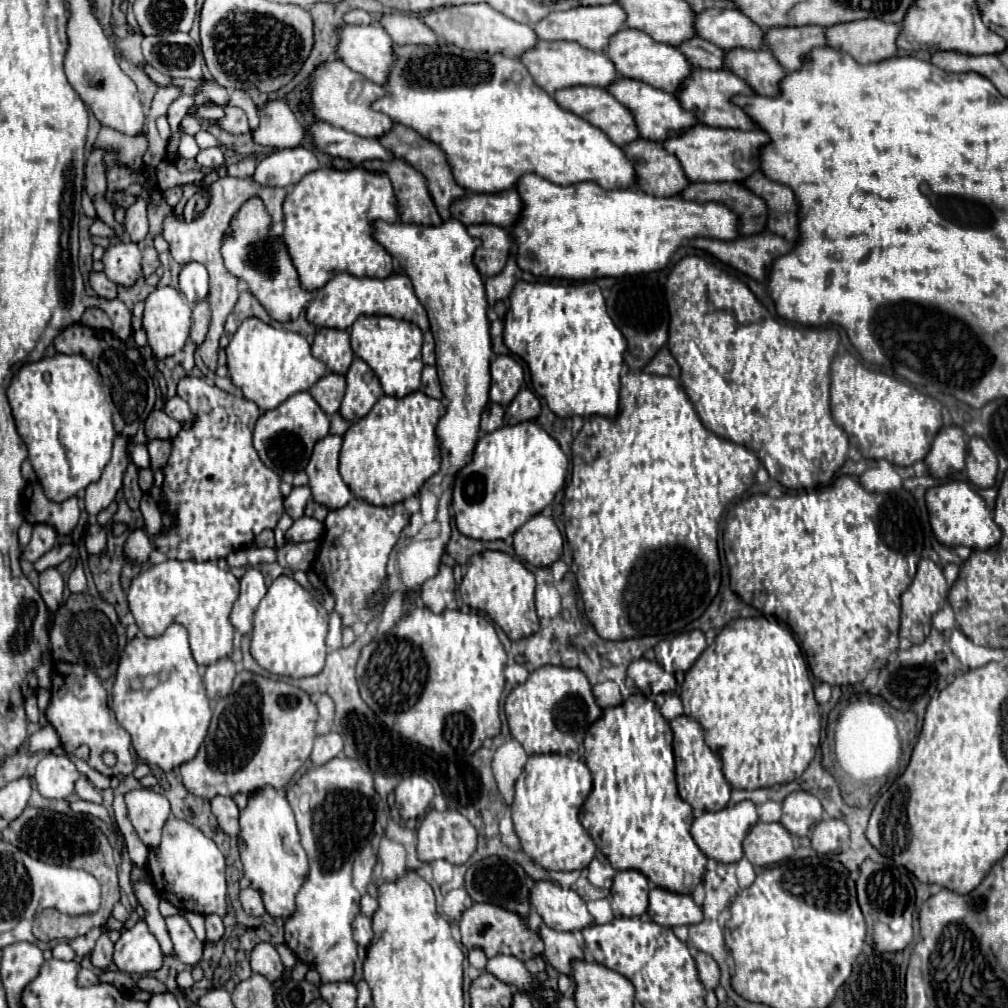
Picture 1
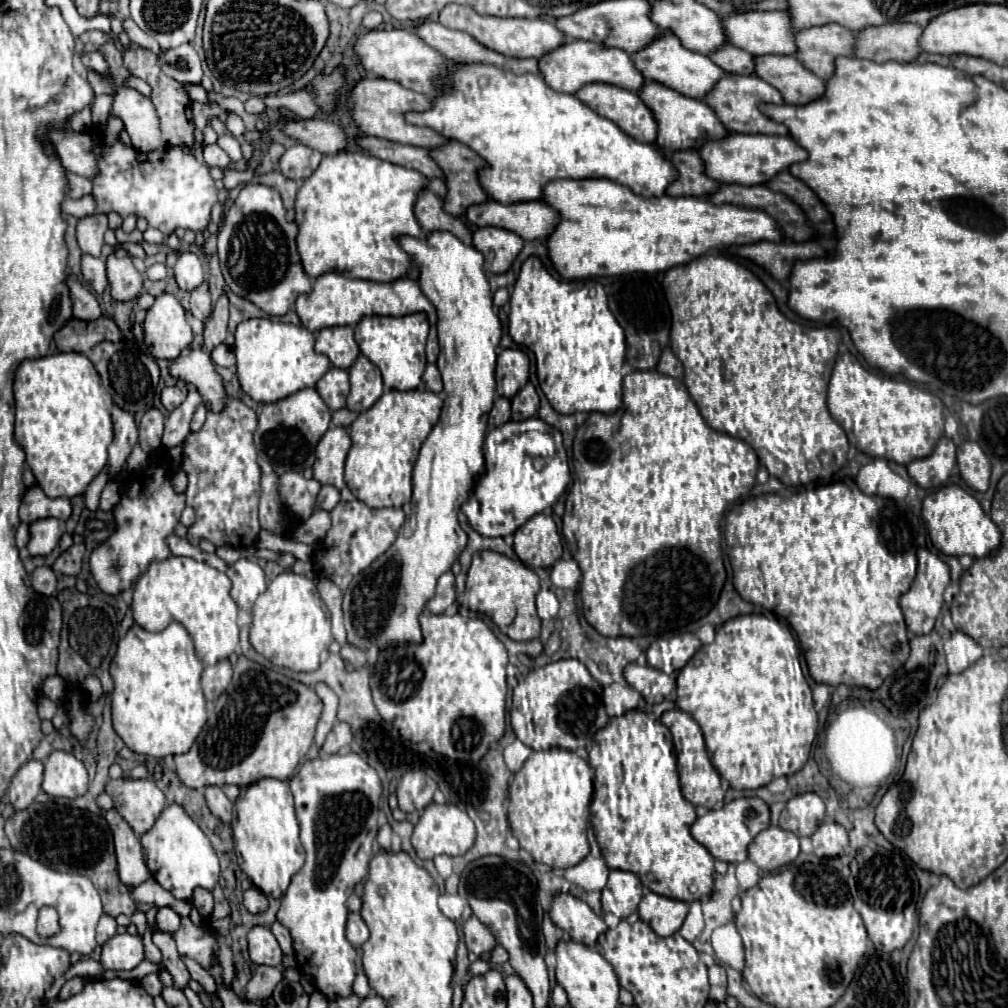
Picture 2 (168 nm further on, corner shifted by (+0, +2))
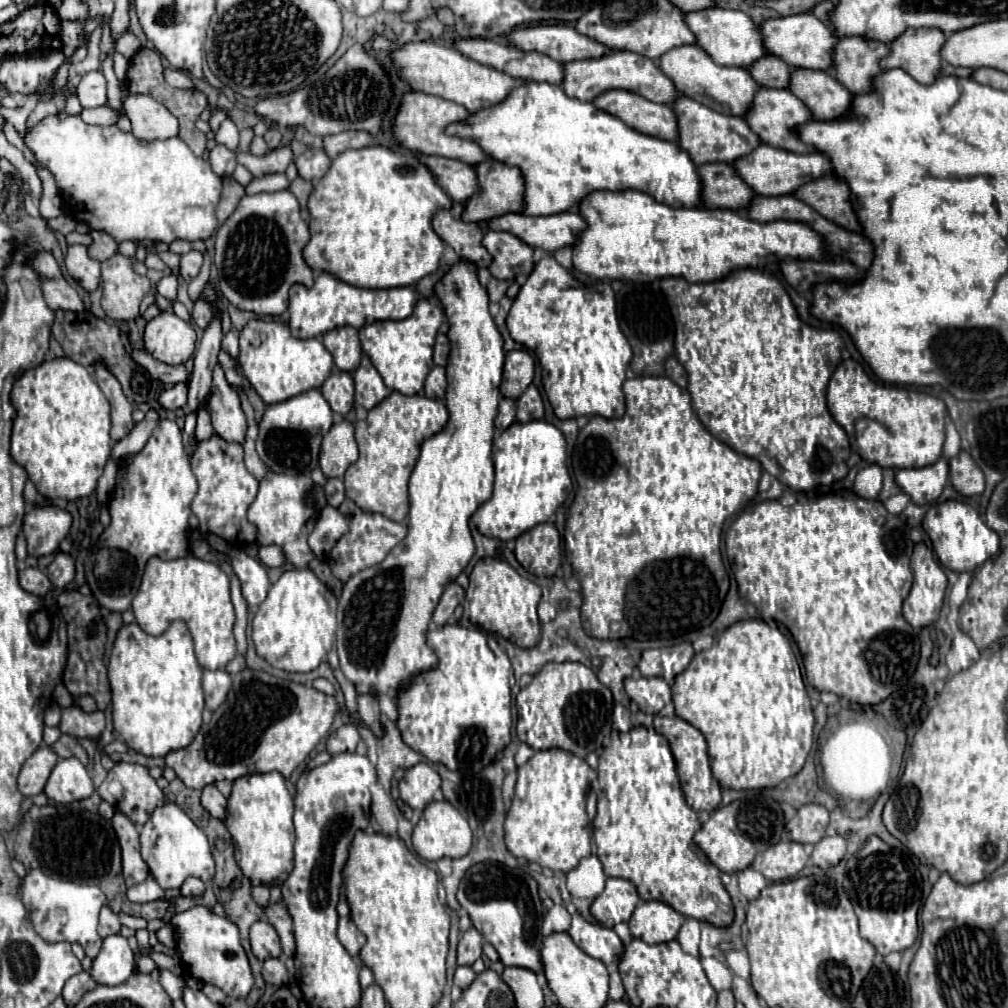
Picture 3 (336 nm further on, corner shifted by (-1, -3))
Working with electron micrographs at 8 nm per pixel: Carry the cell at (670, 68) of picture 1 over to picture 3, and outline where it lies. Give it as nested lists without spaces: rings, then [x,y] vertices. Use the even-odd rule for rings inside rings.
[[[697,45],[675,47],[673,51],[667,51],[665,55],[661,55],[657,63],[661,63],[661,71],[665,71],[665,75],[669,75],[673,83],[677,83],[677,91],[681,91],[681,95],[687,95],[689,99],[695,99],[697,103],[707,105],[713,111],[723,115],[741,117],[749,109],[753,95],[759,89],[759,85],[751,79],[747,69],[715,65],[711,57]]]

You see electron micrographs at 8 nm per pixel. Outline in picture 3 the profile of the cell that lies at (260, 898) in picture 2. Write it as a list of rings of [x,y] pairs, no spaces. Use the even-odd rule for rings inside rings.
[[[277,903],[277,905],[267,905],[265,909],[265,917],[267,921],[275,927],[279,939],[281,939],[281,947],[283,947],[283,955],[285,957],[293,957],[295,953],[295,938],[293,935],[293,921],[285,909],[283,903]]]

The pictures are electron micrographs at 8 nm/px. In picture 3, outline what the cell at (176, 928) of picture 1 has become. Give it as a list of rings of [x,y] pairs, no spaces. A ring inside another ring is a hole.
[[[197,905],[189,911],[173,915],[171,925],[177,933],[177,953],[195,979],[221,987],[221,991],[225,991],[229,997],[247,997],[249,989],[253,987],[253,975],[247,955],[239,943],[239,931],[235,923],[215,915],[207,907]]]

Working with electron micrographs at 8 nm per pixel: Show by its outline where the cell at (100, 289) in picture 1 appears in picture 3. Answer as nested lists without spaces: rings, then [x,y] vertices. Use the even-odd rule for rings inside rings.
[[[69,245],[69,251],[65,255],[67,271],[73,279],[79,281],[79,285],[85,291],[95,291],[101,281],[101,263],[89,257],[89,251],[85,245]]]

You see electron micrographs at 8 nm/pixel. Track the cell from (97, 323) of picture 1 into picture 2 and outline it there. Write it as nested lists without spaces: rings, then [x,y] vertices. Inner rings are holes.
[[[66,276],[68,282],[68,290],[70,290],[70,298],[72,298],[72,310],[74,316],[80,320],[96,320],[102,316],[102,310],[96,302],[96,298],[74,278],[74,276]]]

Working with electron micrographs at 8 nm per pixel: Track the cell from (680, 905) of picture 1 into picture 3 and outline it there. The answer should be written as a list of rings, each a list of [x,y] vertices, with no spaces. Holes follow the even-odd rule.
[[[641,901],[629,919],[633,937],[645,943],[665,943],[677,937],[685,915],[661,901]]]

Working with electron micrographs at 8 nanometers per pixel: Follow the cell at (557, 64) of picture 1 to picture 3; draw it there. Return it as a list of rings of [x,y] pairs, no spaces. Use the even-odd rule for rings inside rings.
[[[613,51],[607,53],[599,59],[579,59],[579,61],[569,61],[563,65],[565,67],[565,79],[563,79],[563,91],[565,95],[573,95],[573,99],[585,99],[585,101],[593,101],[599,93],[609,91],[609,89],[625,89],[625,91],[633,91],[649,101],[655,103],[671,103],[679,93],[673,87],[671,79],[665,77],[659,67],[655,65],[655,61],[631,53],[631,51]]]

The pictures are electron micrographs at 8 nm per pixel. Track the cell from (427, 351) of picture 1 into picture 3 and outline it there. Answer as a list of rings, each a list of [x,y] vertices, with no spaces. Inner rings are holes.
[[[439,333],[437,339],[435,339],[435,347],[433,347],[433,363],[445,365],[447,357],[449,357],[449,341],[443,333]]]

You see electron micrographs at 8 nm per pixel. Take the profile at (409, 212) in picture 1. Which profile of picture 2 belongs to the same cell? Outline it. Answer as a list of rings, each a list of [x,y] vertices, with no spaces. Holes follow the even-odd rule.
[[[432,178],[416,200],[416,218],[428,234],[434,230],[446,230],[452,232],[464,244],[472,246],[472,230],[466,226],[466,222],[458,216],[444,214],[442,206],[446,200],[446,192],[448,188],[444,180]]]

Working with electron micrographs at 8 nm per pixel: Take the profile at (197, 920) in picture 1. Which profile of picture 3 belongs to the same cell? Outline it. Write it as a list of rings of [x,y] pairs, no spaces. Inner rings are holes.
[[[149,875],[143,883],[133,885],[127,889],[127,899],[133,903],[151,903],[151,901],[159,901],[165,899],[165,889]]]

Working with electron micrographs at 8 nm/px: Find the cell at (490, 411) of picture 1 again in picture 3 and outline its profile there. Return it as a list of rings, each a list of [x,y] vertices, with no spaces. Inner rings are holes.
[[[501,399],[499,413],[495,417],[495,427],[499,431],[505,431],[515,421],[515,401],[513,399]]]

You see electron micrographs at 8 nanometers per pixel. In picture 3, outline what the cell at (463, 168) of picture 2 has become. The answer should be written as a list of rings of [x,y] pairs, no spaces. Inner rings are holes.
[[[485,159],[485,163],[477,163],[477,165],[471,165],[471,167],[477,171],[479,191],[477,191],[477,195],[473,195],[465,203],[465,211],[463,211],[461,219],[479,223],[479,221],[489,221],[491,217],[509,213],[509,211],[513,211],[513,213],[521,211],[521,205],[523,205],[523,177],[521,177],[517,167],[499,163],[495,159]]]

